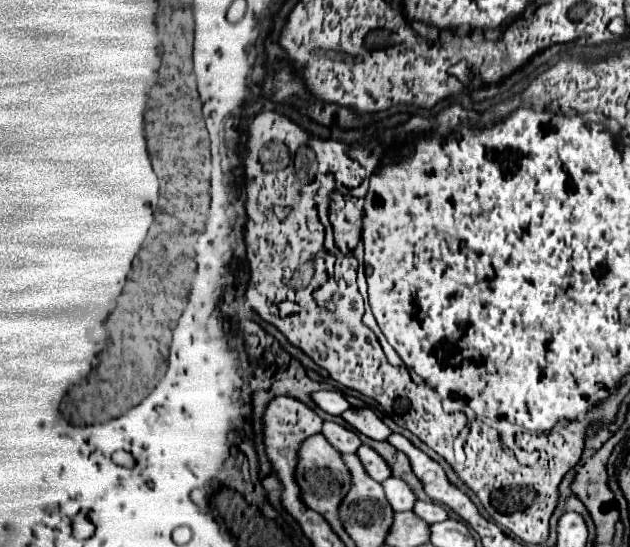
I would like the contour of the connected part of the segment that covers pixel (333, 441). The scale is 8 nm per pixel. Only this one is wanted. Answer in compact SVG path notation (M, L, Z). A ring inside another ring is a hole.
M323 423L323 429L321 429L321 435L329 441L329 445L333 449L337 449L339 453L355 453L357 447L361 445L359 441L359 435L343 425L337 425L337 423Z

